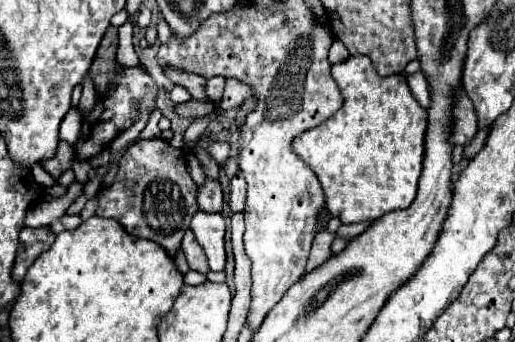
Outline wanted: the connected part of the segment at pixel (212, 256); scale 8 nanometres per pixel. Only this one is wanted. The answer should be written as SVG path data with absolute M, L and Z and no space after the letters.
M197 211L191 221L191 231L197 237L197 243L203 247L209 269L223 271L225 269L225 219L221 213L205 213Z

